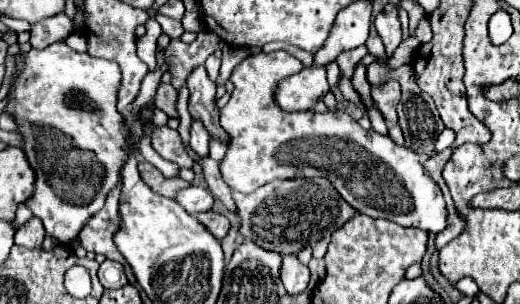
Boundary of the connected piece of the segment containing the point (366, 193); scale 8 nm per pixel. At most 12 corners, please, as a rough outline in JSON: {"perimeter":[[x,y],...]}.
{"perimeter":[[287,52],[247,56],[221,110],[235,192],[327,178],[357,212],[437,234],[419,154],[343,110],[283,112]]}

